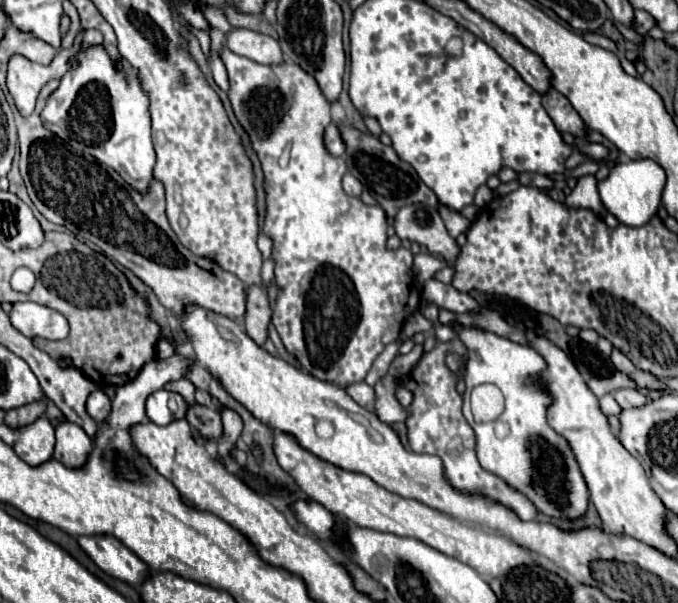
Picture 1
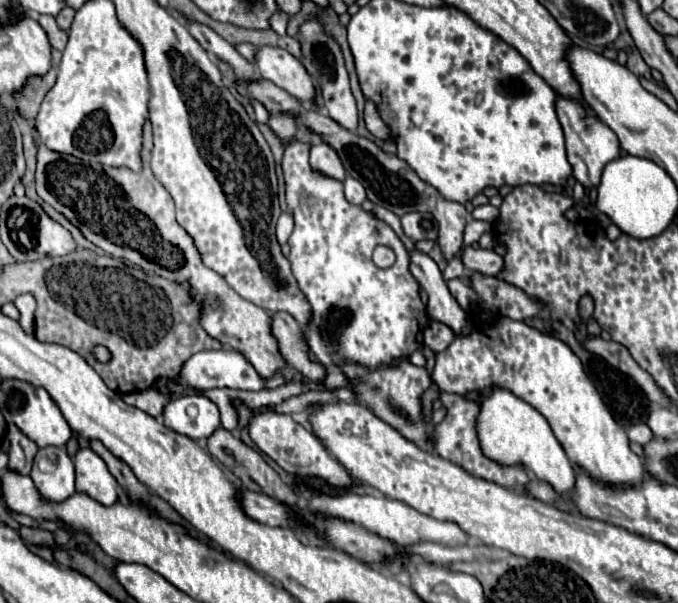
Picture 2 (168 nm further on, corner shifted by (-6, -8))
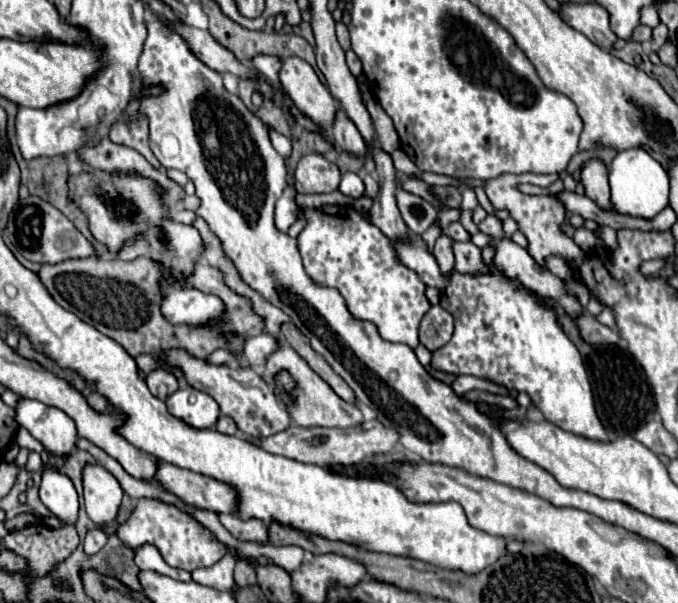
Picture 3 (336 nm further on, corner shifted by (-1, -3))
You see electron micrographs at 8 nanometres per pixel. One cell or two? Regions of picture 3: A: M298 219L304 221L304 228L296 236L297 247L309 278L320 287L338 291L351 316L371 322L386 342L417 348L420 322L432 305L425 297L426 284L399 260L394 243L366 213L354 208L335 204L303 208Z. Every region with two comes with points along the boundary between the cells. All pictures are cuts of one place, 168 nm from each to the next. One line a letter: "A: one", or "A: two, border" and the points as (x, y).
A: one

